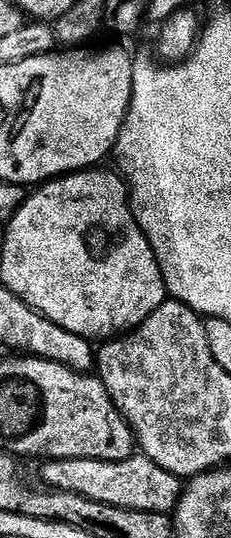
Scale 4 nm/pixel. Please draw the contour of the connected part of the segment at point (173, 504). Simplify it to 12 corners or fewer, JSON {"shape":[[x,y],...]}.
{"shape":[[136,455],[47,459],[42,484],[174,514],[184,482]]}

